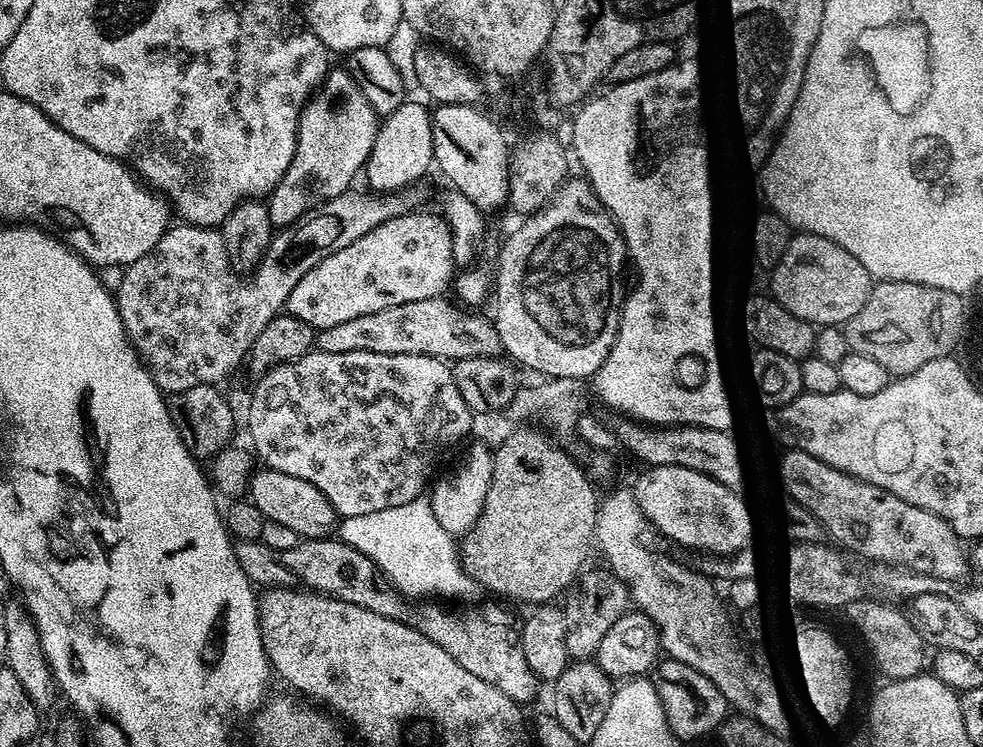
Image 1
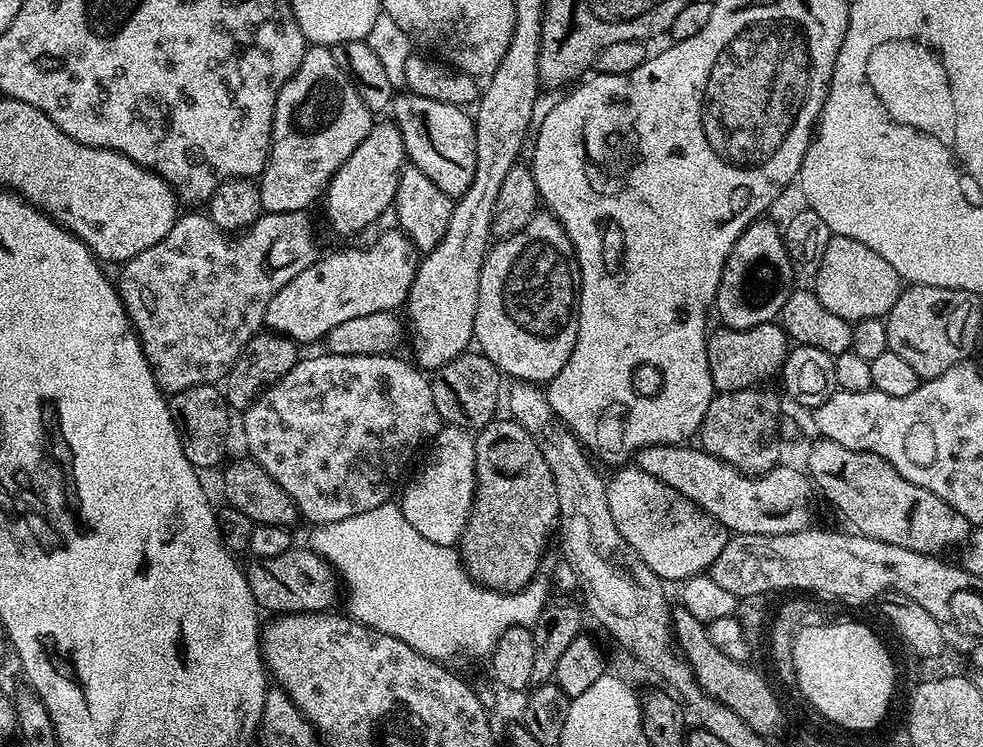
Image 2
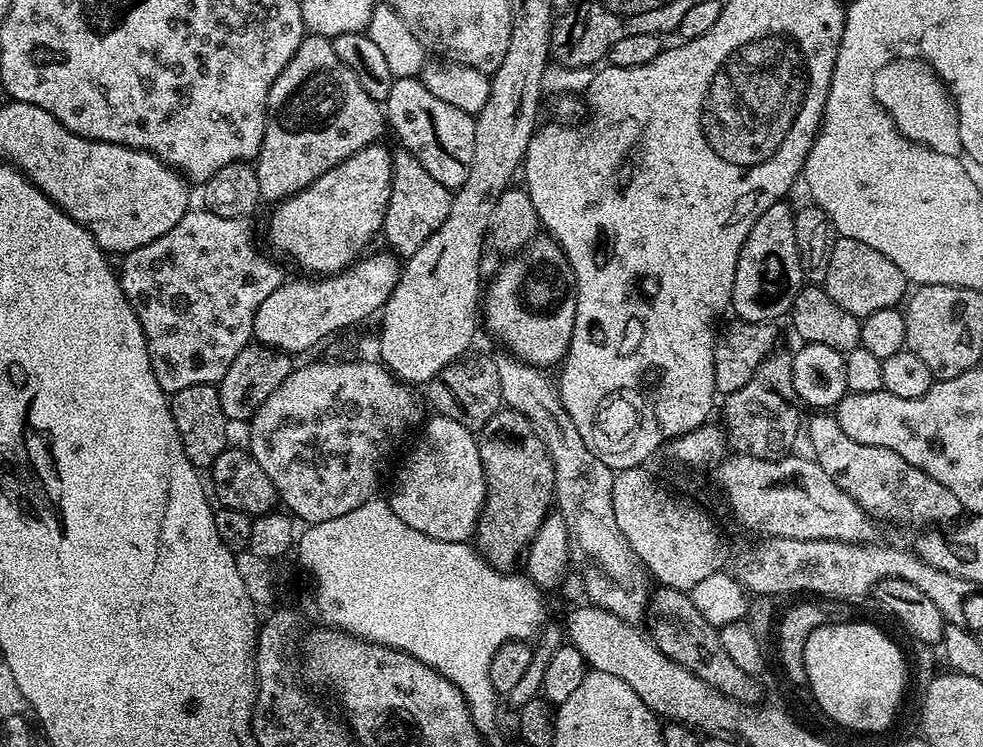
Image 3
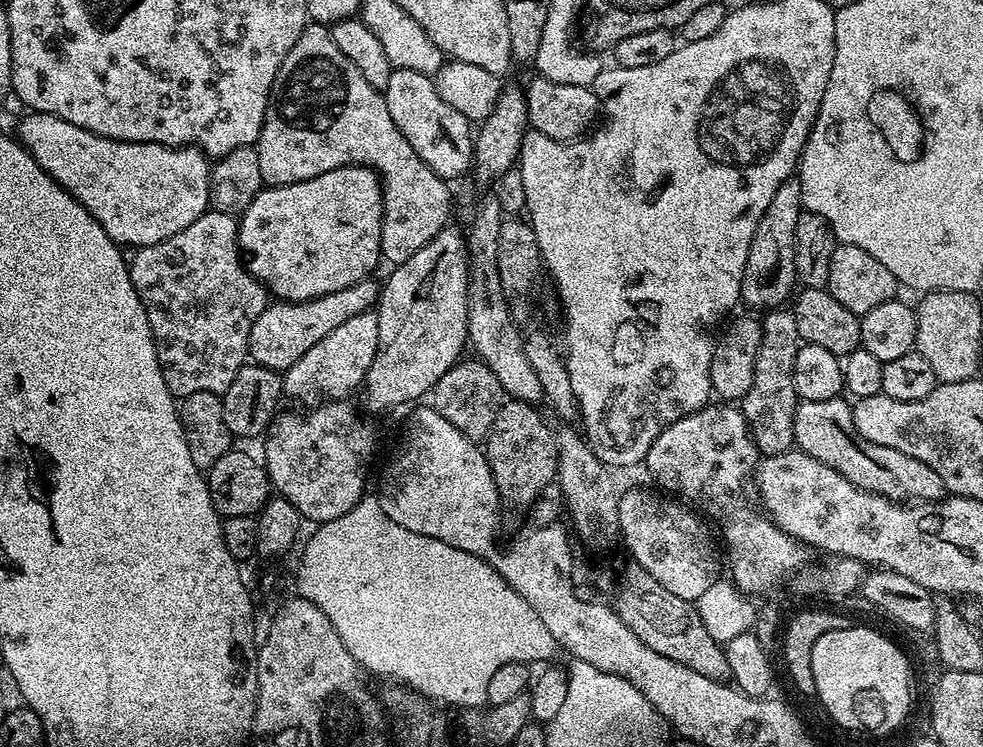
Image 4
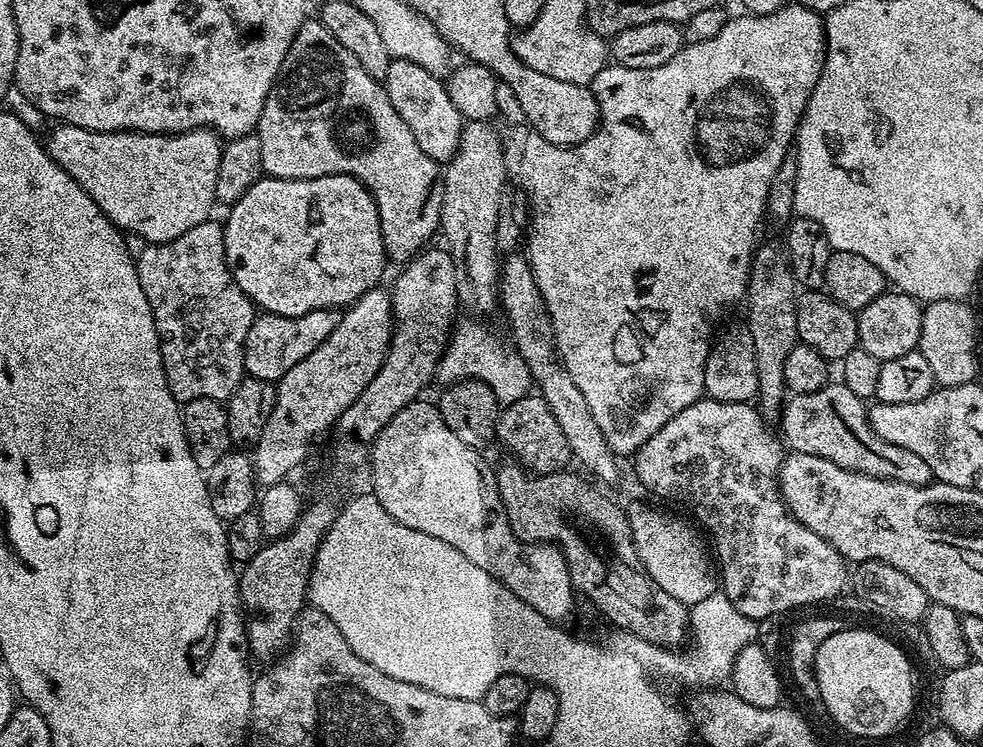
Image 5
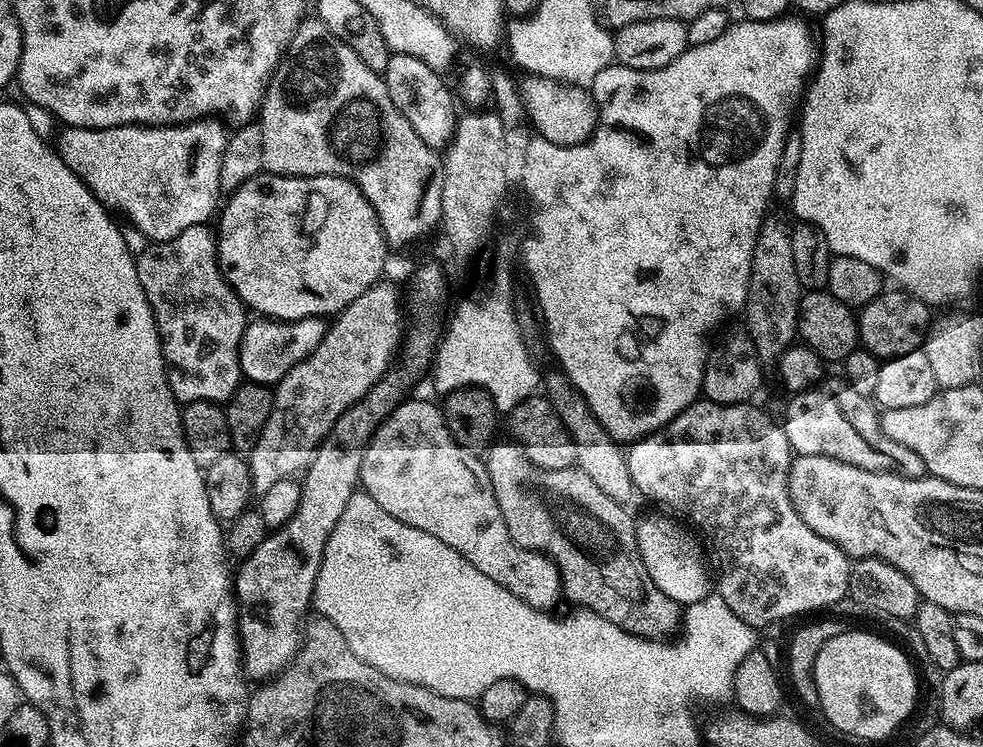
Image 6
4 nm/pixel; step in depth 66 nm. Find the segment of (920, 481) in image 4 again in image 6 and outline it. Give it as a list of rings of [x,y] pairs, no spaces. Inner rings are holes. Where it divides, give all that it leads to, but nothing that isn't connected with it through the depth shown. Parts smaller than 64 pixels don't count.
[[[825,378],[805,392],[795,393],[788,404],[788,409],[782,415],[784,433],[790,442],[793,453],[796,456],[829,456],[838,458],[842,462],[850,462],[850,466],[858,466],[862,470],[874,470],[875,472],[896,472],[899,476],[923,476],[925,475],[924,463],[914,450],[905,452],[882,452],[876,446],[872,446],[858,430],[856,424],[848,420],[848,416],[842,410],[840,400],[826,390],[820,390],[820,384],[824,388],[834,388],[834,378]]]

